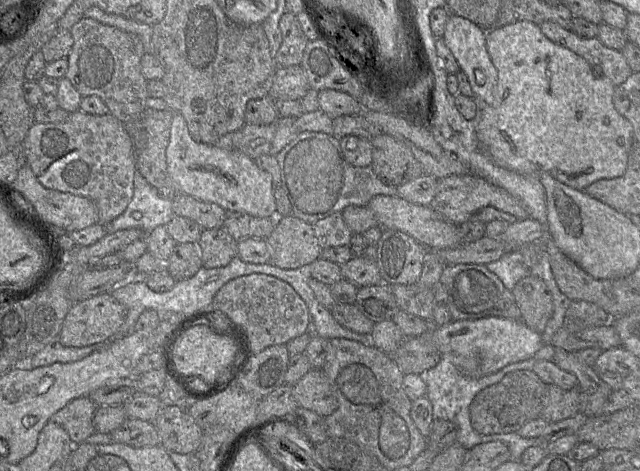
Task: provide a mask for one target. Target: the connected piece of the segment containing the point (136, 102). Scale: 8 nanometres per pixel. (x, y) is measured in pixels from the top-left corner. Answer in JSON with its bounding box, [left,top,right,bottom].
[65,17,148,124]

